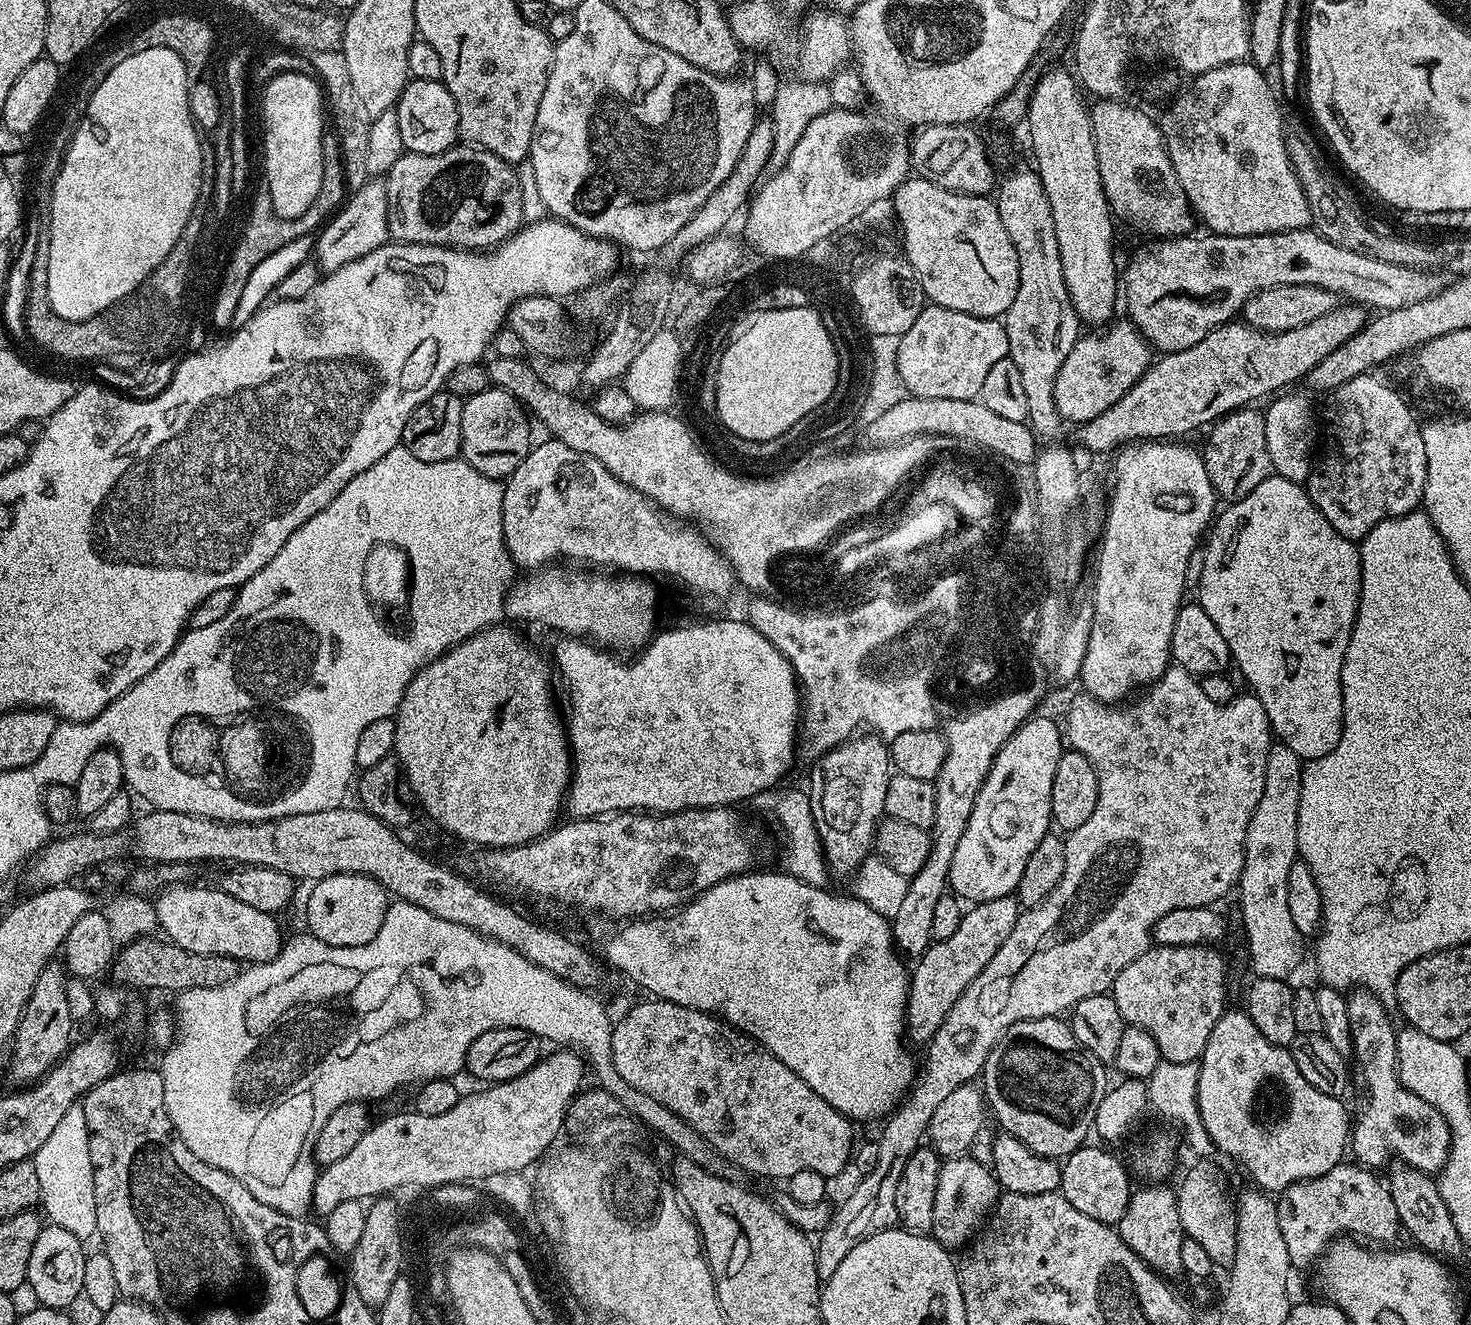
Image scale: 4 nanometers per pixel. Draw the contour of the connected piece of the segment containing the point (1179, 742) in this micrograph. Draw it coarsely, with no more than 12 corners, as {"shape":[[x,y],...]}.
{"shape":[[1170,666],[1077,691],[1098,774],[1054,894],[926,1045],[821,1281],[898,1224],[934,1110],[1014,1022],[1103,996],[1240,883],[1272,723]]}

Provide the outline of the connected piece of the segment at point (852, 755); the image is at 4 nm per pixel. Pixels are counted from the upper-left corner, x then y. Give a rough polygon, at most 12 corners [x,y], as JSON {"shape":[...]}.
{"shape":[[855,736],[806,785],[827,869],[873,851],[894,775],[889,745]]}

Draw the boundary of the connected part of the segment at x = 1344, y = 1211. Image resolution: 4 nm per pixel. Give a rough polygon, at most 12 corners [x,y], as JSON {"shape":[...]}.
{"shape":[[1341,1162],[1276,1200],[1293,1269],[1345,1234],[1401,1235],[1371,1168]]}

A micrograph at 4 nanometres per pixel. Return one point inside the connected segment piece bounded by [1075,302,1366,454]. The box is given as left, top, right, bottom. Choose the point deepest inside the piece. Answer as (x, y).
(1235, 365)

